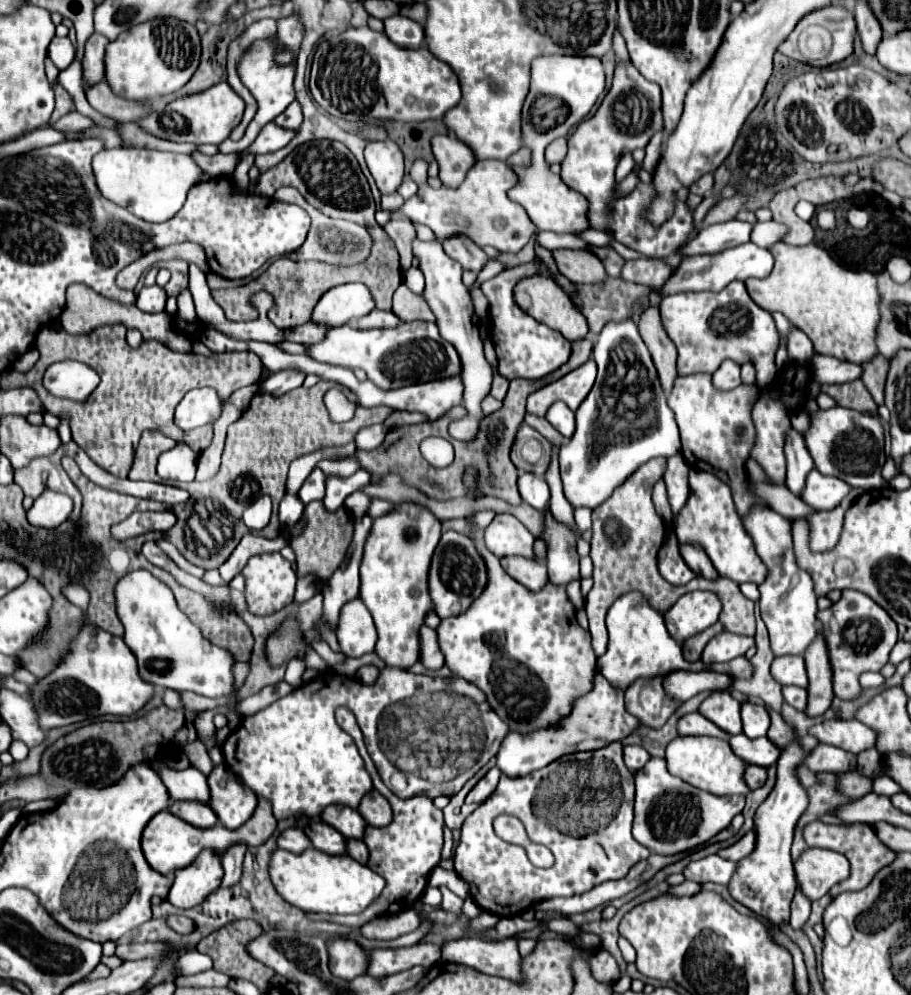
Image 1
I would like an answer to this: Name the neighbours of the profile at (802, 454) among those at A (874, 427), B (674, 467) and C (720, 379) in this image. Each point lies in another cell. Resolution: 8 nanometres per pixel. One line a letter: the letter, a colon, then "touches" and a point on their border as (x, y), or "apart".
A: touches (808, 451)
B: apart
C: apart

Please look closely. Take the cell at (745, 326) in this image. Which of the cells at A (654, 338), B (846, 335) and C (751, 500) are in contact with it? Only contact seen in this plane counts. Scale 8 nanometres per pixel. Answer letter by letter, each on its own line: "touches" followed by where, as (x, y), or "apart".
A: touches (669, 339)
B: touches (754, 300)
C: touches (694, 373)

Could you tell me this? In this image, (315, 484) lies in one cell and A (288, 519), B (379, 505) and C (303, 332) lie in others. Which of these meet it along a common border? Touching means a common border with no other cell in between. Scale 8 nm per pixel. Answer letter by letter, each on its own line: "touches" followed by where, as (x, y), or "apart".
A: touches (301, 500)
B: apart
C: apart

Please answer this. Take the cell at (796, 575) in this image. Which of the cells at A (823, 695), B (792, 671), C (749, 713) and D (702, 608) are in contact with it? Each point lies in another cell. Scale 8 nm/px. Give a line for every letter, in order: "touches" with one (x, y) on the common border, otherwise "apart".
A: touches (811, 642)
B: touches (789, 654)
C: apart
D: apart

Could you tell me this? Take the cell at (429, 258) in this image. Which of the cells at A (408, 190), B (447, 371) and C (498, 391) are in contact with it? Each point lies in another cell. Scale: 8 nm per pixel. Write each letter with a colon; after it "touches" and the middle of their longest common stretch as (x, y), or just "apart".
A: apart
B: touches (452, 346)
C: touches (491, 380)

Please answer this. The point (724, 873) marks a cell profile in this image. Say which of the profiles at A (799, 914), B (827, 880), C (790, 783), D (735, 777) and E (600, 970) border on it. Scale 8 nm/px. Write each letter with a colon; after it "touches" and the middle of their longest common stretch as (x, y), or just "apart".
A: apart
B: apart
C: touches (733, 874)
D: apart
E: apart

